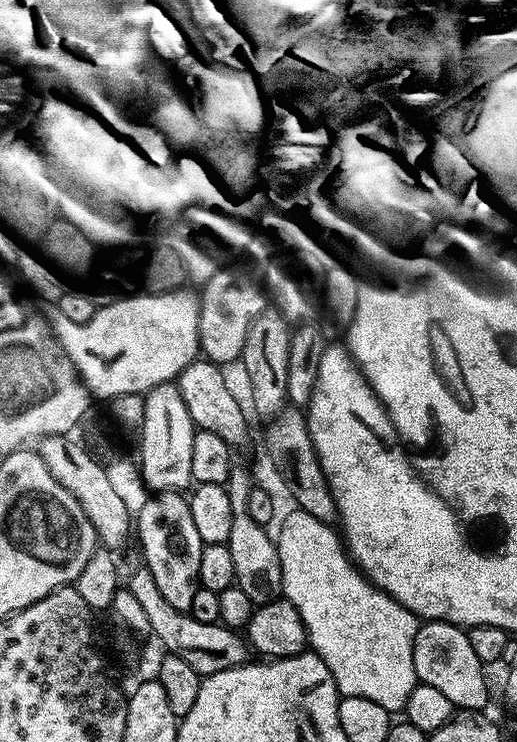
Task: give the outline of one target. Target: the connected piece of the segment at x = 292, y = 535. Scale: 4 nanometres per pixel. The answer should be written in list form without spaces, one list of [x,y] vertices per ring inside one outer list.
[[[304,512],[286,517],[280,528],[280,537],[275,537],[274,543],[278,562],[282,566],[285,593],[292,596],[304,611],[312,627],[315,659],[330,674],[333,688],[341,697],[366,698],[366,702],[374,702],[374,706],[386,710],[390,717],[407,717],[411,713],[417,692],[422,688],[414,654],[417,621],[377,593],[372,585],[364,583],[346,565],[335,535],[329,529],[327,532],[314,517],[307,516]]]

